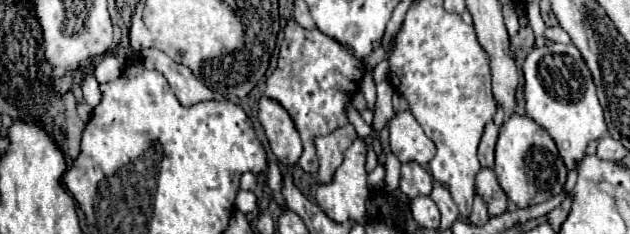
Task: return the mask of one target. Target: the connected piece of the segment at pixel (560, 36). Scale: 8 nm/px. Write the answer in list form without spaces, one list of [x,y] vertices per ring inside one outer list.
[[[559,25],[557,27],[549,27],[545,31],[545,37],[551,39],[551,41],[555,41],[555,43],[571,43],[571,37]]]

